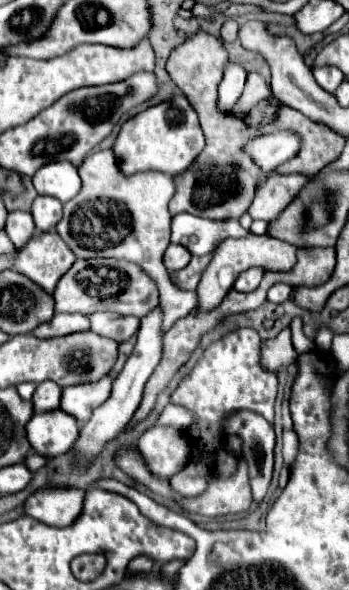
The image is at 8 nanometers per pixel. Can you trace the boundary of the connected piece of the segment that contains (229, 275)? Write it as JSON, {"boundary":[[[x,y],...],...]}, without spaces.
{"boundary":[[[251,234],[244,238],[238,238],[238,240],[224,240],[216,250],[214,250],[214,256],[210,260],[210,264],[204,268],[202,272],[202,278],[198,282],[198,288],[196,288],[196,294],[198,294],[198,308],[196,312],[208,312],[210,308],[216,308],[226,292],[234,286],[236,278],[240,272],[248,270],[248,268],[264,268],[266,272],[268,270],[274,270],[274,272],[290,272],[293,266],[297,262],[297,247],[287,242],[271,238],[267,235],[254,235]]]}

